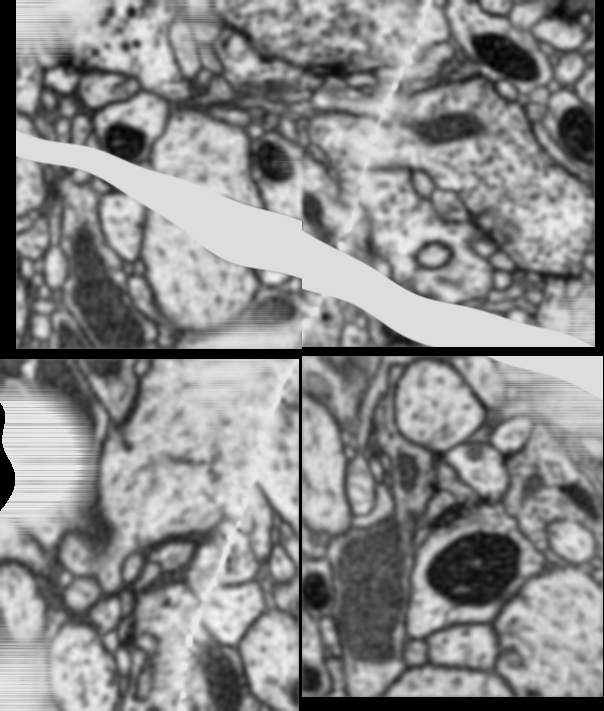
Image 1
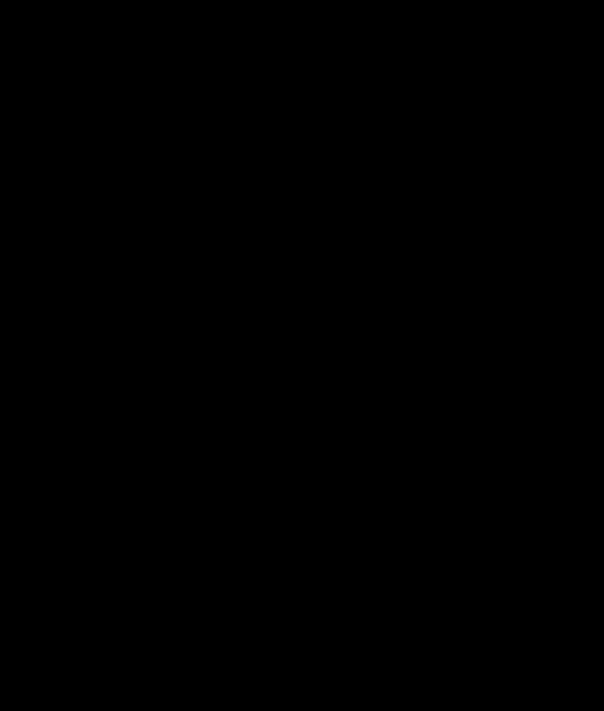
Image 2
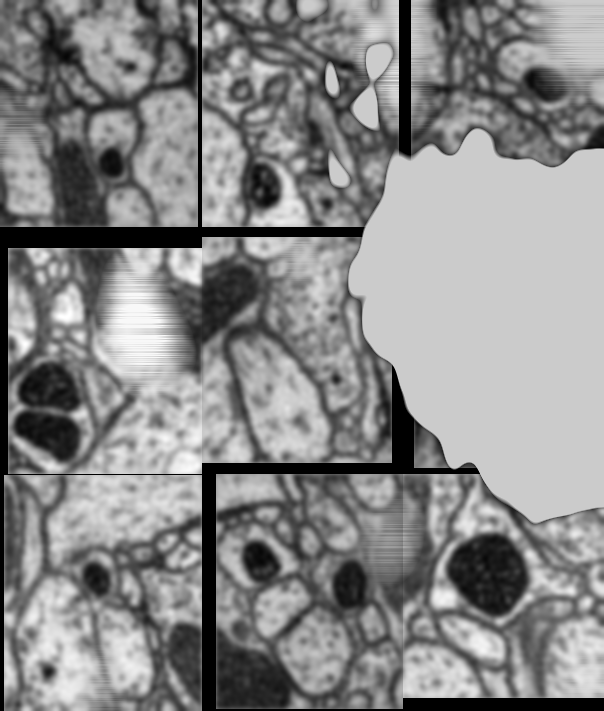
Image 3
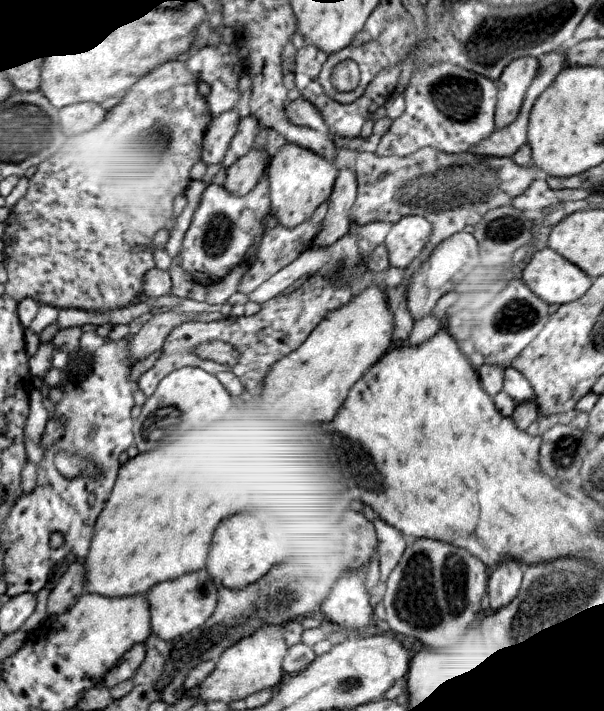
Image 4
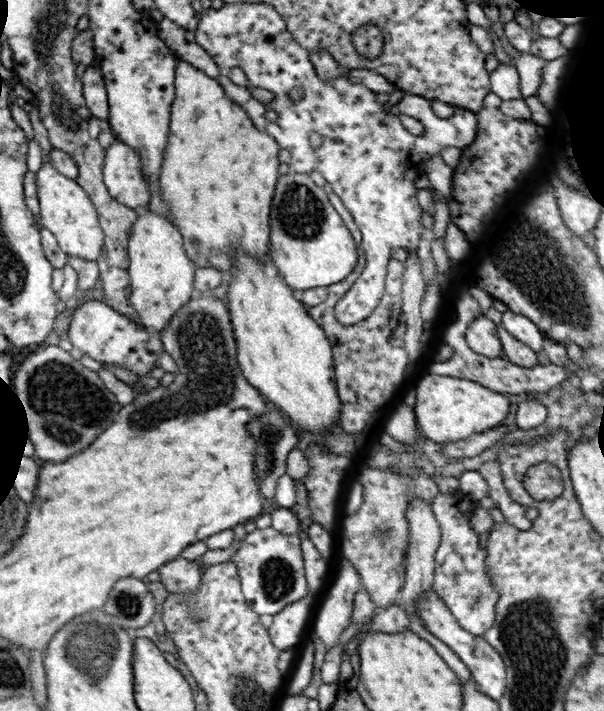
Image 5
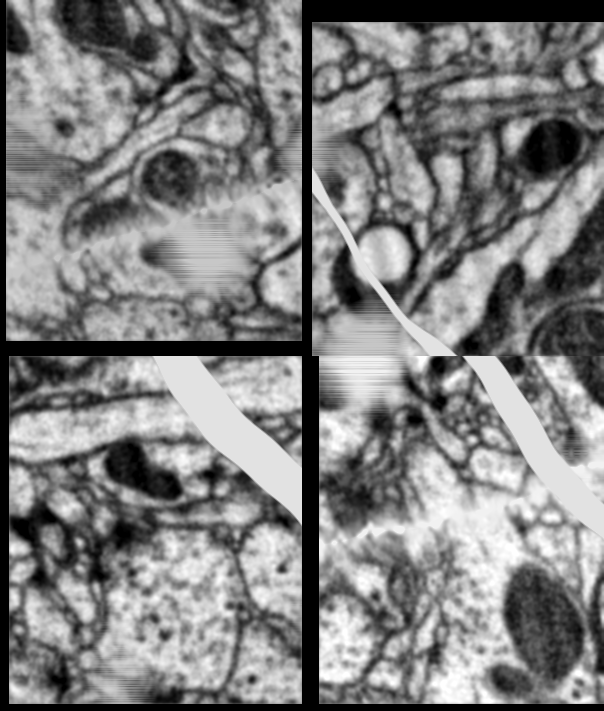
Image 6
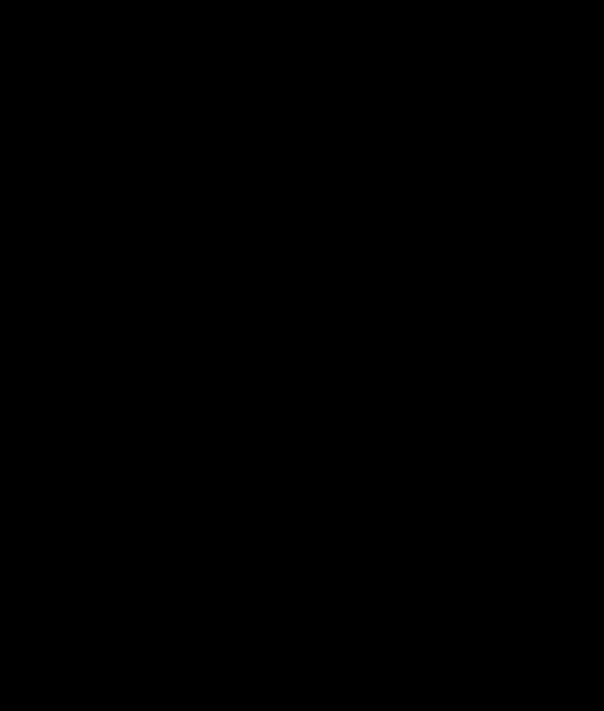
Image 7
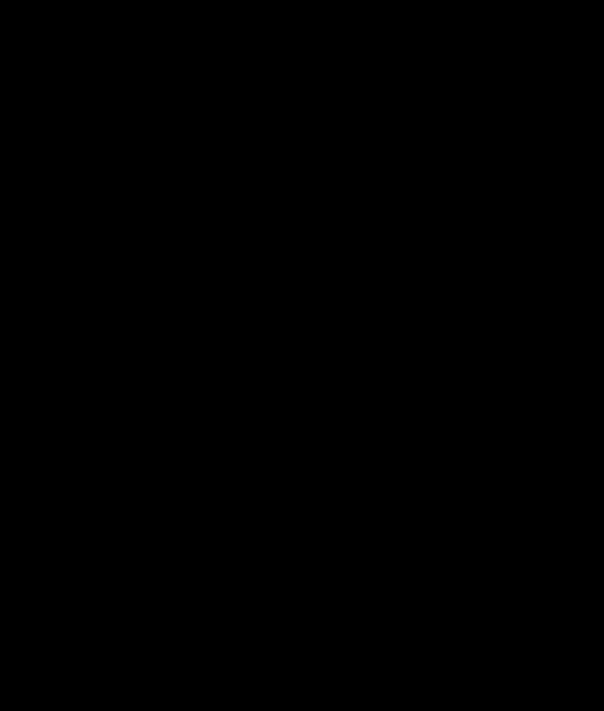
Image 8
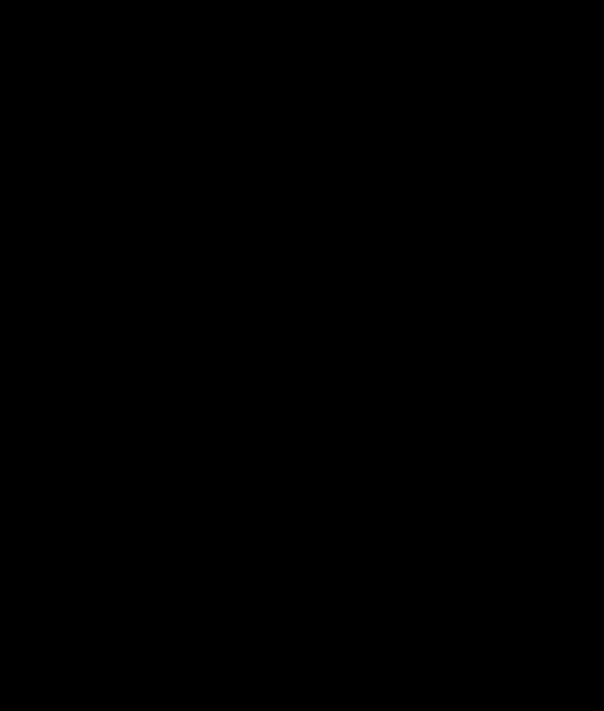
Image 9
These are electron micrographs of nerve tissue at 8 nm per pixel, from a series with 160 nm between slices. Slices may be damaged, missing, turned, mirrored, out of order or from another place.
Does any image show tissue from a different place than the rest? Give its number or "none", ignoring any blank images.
6

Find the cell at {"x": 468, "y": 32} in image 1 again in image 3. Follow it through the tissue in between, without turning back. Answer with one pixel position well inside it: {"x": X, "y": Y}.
{"x": 545, "y": 76}

